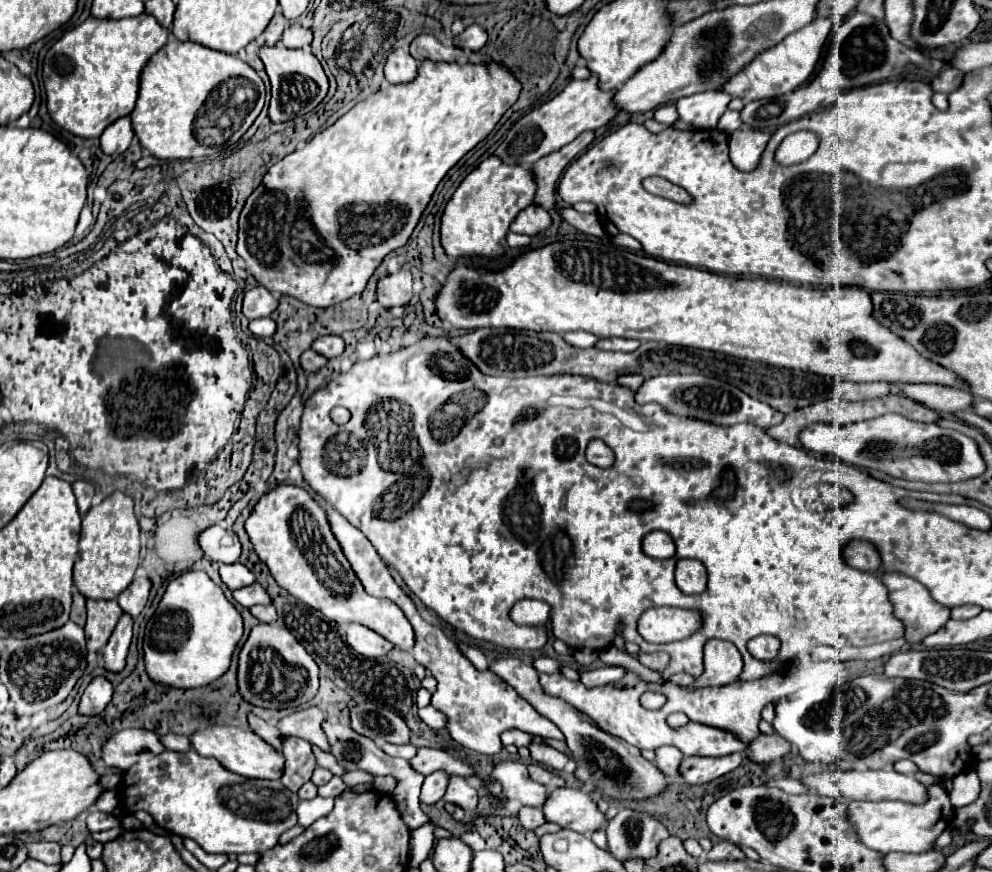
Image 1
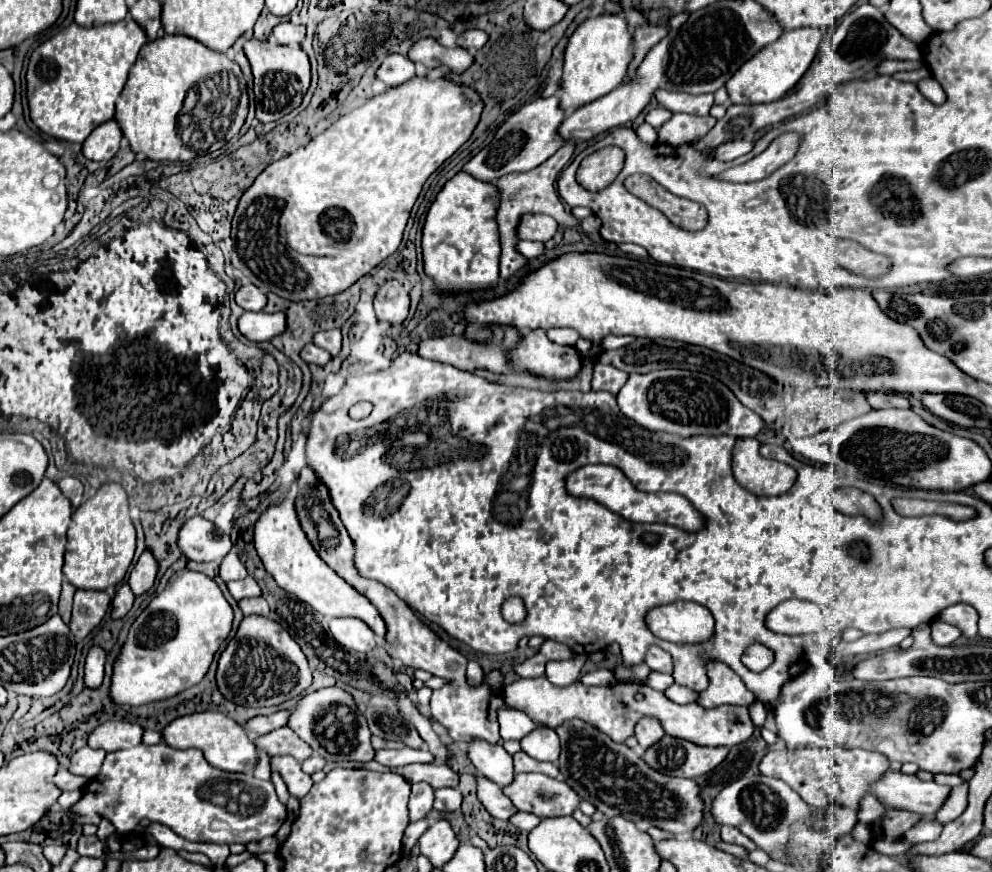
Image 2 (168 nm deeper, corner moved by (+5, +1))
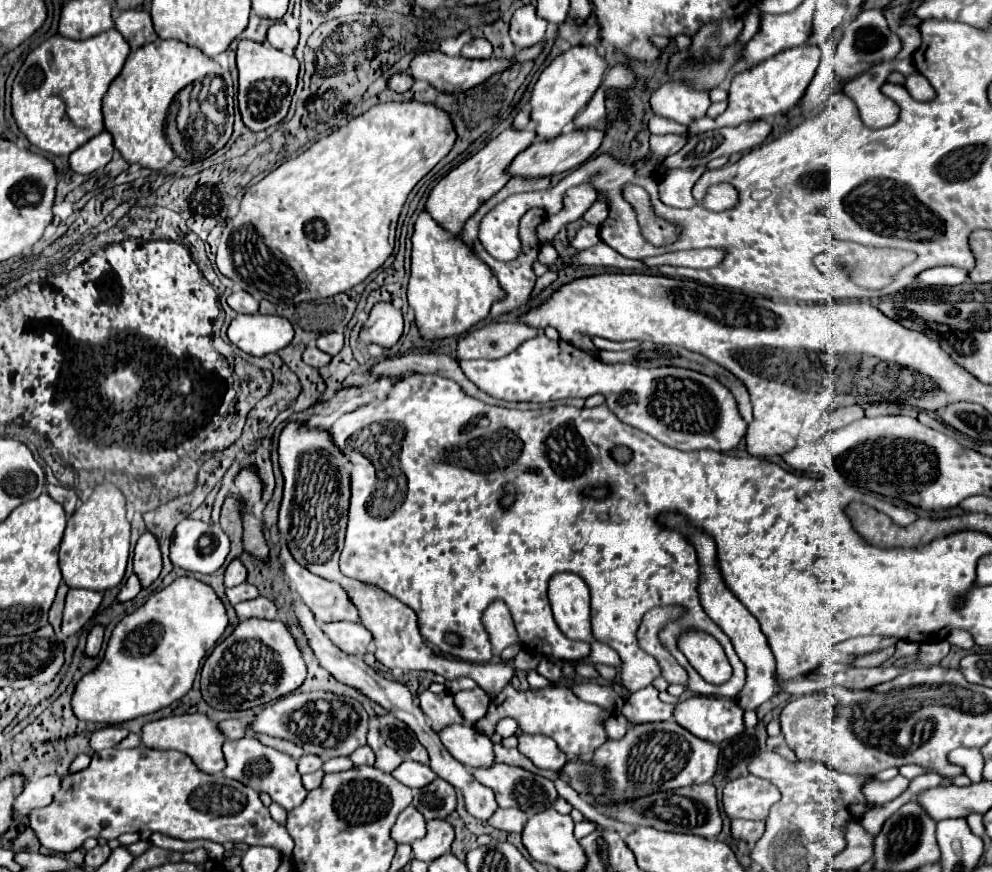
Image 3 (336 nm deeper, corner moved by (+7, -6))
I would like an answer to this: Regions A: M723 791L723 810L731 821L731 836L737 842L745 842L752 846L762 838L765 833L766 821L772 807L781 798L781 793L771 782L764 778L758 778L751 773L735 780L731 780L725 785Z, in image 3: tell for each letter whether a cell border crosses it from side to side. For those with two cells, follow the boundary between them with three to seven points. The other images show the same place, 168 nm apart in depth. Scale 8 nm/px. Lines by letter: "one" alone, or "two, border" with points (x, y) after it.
A: two, border (732, 821), (742, 818), (761, 820), (765, 823)

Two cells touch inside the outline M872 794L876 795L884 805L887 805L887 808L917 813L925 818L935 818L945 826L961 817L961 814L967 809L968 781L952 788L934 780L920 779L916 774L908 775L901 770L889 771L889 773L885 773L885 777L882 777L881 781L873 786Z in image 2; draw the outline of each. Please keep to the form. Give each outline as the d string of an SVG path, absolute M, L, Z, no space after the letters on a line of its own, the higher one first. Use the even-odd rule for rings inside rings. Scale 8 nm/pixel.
M901 770L885 773L885 777L872 788L872 794L887 808L917 813L925 818L934 818L951 791L952 787L947 784L923 780Z
M964 781L962 785L953 787L944 805L938 810L934 818L942 823L943 826L948 825L961 817L961 814L967 809L968 804L968 781Z

